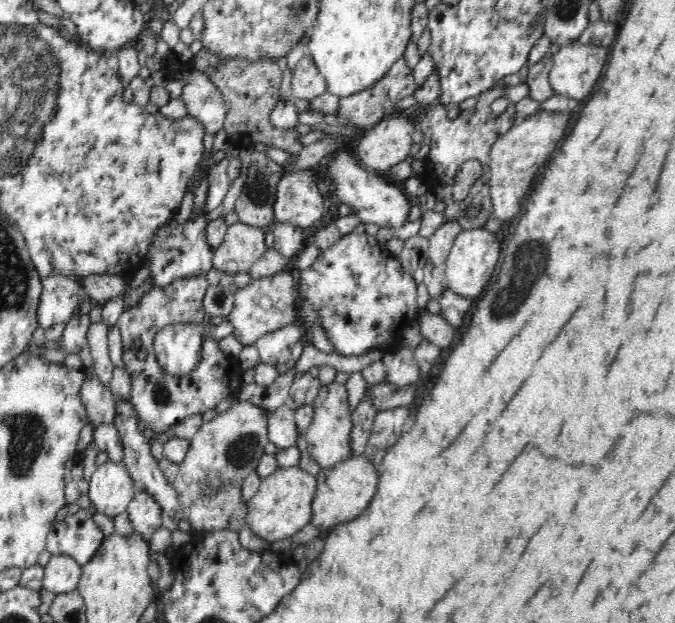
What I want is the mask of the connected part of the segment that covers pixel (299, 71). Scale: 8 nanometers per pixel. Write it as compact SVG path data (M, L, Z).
M308 51L298 62L292 78L292 99L302 99L312 102L314 98L327 92L327 85L318 71Z

